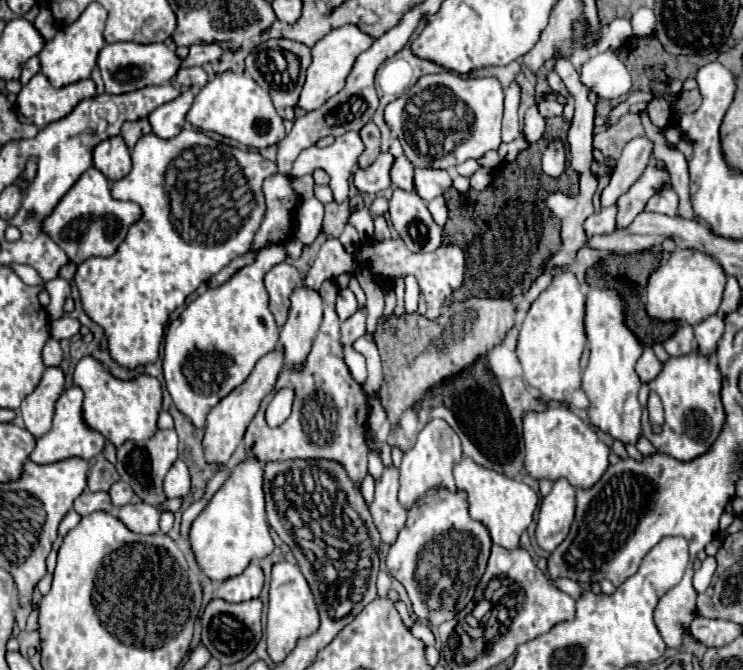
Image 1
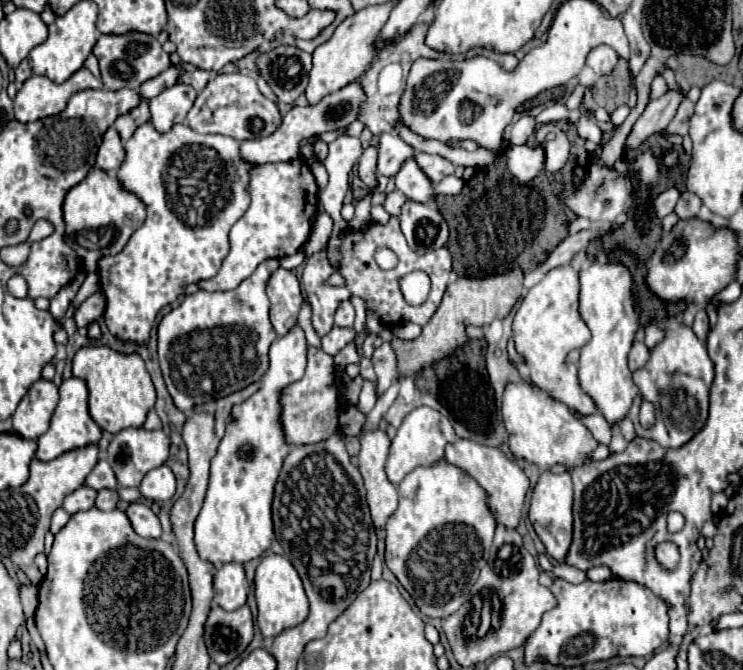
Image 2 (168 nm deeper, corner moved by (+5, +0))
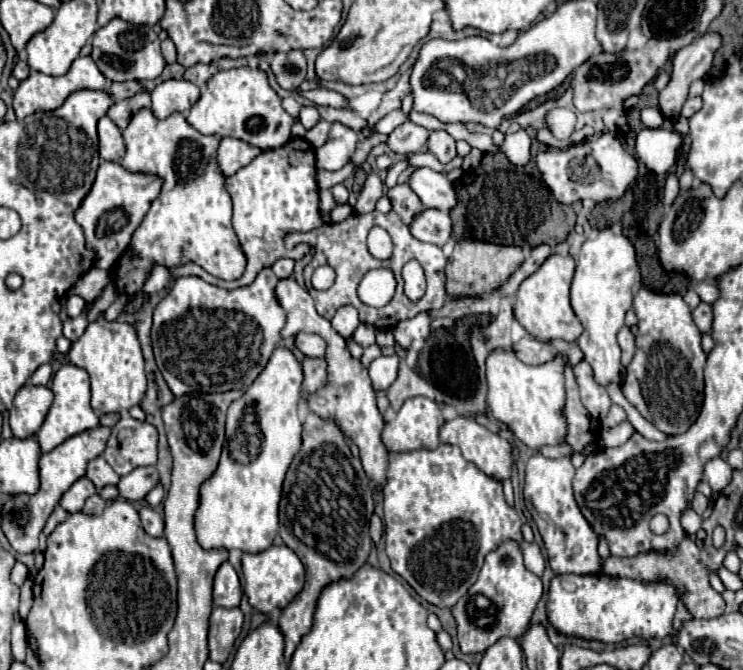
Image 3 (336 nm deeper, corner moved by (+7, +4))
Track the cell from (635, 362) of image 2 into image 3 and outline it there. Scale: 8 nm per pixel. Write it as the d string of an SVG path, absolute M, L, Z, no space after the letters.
M621 327L619 335L617 335L617 343L621 347L621 363L627 367L629 361L633 359L633 353L635 353L635 337L629 327Z

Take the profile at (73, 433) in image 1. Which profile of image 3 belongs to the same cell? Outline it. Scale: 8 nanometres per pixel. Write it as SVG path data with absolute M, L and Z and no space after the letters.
M71 363L61 365L61 369L53 377L51 391L53 391L55 399L53 399L53 405L51 405L47 417L45 417L45 423L41 425L41 429L37 433L37 441L39 441L43 453L55 449L67 437L73 437L73 435L87 431L87 429L95 429L99 425L99 417L89 405L91 393L89 393L89 375L87 375L85 369L75 367Z

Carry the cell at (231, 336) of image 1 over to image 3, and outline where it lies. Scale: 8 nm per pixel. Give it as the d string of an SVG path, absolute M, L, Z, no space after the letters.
M263 269L257 279L233 291L213 287L197 277L177 277L169 289L169 293L157 303L153 311L153 353L159 371L163 373L169 389L175 397L185 393L201 391L201 393L223 393L231 389L247 389L253 379L265 369L271 353L281 341L281 327L285 325L285 311L277 303L275 295L277 277L271 269Z

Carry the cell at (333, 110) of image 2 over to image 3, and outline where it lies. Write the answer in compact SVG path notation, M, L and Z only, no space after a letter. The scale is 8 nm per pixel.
M223 137L219 141L219 149L217 149L217 165L219 165L221 175L229 177L229 175L237 173L241 167L251 163L259 153L261 153L259 147L253 147L245 141L239 141L233 137Z

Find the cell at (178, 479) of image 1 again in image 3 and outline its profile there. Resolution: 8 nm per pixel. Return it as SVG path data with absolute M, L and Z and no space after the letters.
M137 467L129 475L119 479L117 489L123 499L139 501L153 489L157 481L159 481L159 473L155 471L155 467Z

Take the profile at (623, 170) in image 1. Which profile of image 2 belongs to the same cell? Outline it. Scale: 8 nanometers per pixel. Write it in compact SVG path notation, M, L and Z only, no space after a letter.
M667 91L663 97L649 101L647 109L633 125L633 129L625 141L625 147L639 149L647 137L651 137L653 133L661 133L675 117L675 111L677 111L681 99L683 99L683 95L679 91Z

